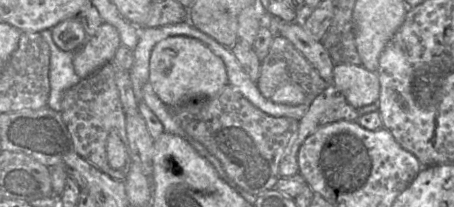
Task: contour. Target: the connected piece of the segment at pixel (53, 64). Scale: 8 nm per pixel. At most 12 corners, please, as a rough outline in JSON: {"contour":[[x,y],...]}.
{"contour":[[49,29],[40,36],[50,50],[46,106],[59,111],[64,92],[81,81],[73,66],[78,49],[61,50]]}

